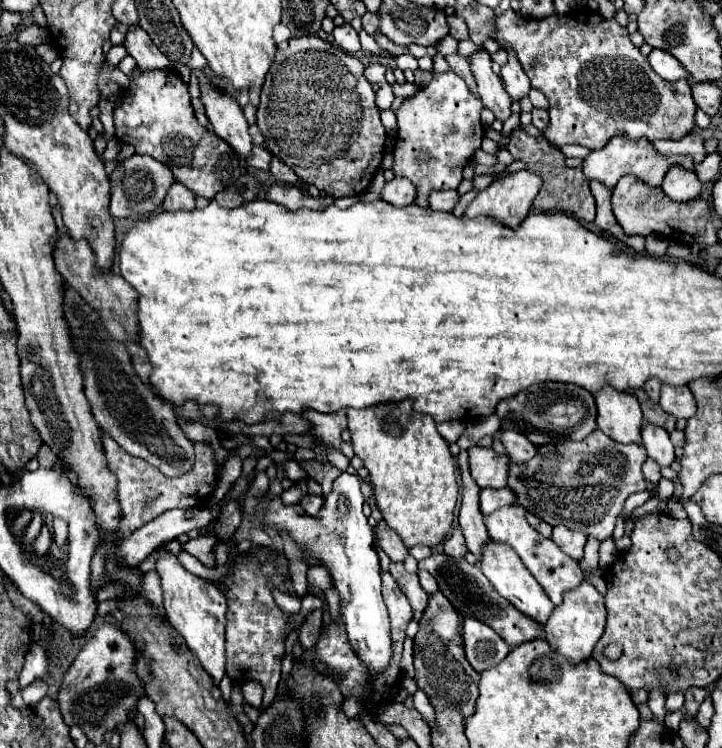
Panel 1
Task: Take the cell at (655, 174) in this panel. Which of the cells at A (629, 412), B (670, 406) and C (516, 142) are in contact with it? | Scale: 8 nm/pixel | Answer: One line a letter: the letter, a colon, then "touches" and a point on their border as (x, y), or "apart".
A: apart
B: apart
C: touches (584, 174)

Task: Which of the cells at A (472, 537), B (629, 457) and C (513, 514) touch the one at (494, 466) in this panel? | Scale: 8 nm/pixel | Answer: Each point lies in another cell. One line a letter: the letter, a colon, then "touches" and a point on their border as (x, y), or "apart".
A: touches (470, 472)
B: touches (507, 474)
C: apart

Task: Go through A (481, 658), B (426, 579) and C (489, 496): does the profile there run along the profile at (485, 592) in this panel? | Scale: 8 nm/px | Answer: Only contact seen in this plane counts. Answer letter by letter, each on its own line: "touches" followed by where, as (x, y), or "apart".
A: touches (492, 629)
B: touches (432, 576)
C: apart

